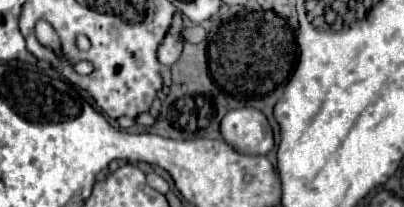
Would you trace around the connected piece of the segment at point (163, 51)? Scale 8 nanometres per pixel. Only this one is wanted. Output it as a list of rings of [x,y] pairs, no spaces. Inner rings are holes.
[[[166,36],[164,42],[160,44],[158,48],[158,60],[164,64],[164,66],[172,66],[180,54],[182,54],[182,46],[184,46],[184,40],[182,38],[176,38],[176,36]]]

